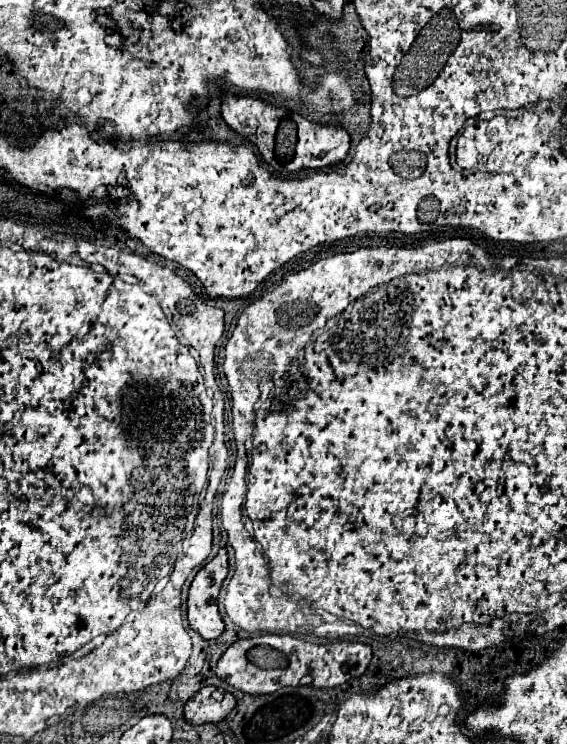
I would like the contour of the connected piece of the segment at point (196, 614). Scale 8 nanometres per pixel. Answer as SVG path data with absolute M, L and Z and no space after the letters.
M220 548L218 554L194 576L188 590L188 622L202 638L214 640L224 632L224 622L218 614L218 594L220 586L228 574L228 556L226 548Z

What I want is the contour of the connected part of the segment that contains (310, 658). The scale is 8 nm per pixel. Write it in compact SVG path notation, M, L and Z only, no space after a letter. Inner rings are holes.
M262 634L234 642L220 658L216 674L244 694L272 694L284 686L298 686L304 676L312 676L316 688L334 688L364 674L372 658L372 650L360 642L310 644L292 636Z

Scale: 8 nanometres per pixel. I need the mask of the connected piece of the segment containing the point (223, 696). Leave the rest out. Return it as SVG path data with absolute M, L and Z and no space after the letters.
M204 686L184 706L184 718L192 726L222 722L236 706L236 698L216 686Z

